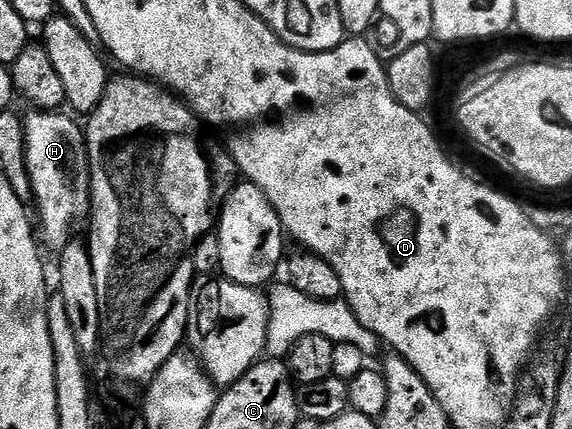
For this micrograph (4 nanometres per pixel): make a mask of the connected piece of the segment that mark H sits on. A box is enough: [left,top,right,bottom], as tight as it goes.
[25,111,91,233]

